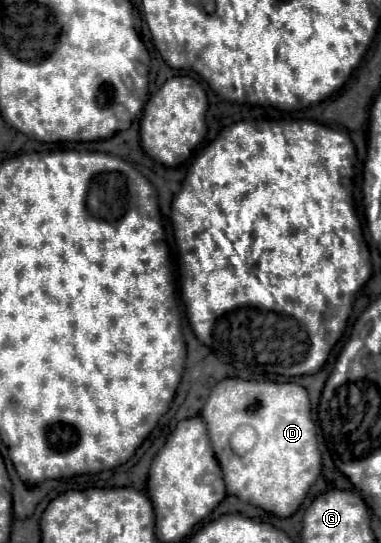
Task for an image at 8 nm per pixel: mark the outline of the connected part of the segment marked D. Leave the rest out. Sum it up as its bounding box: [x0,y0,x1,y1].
[201,377,323,517]

